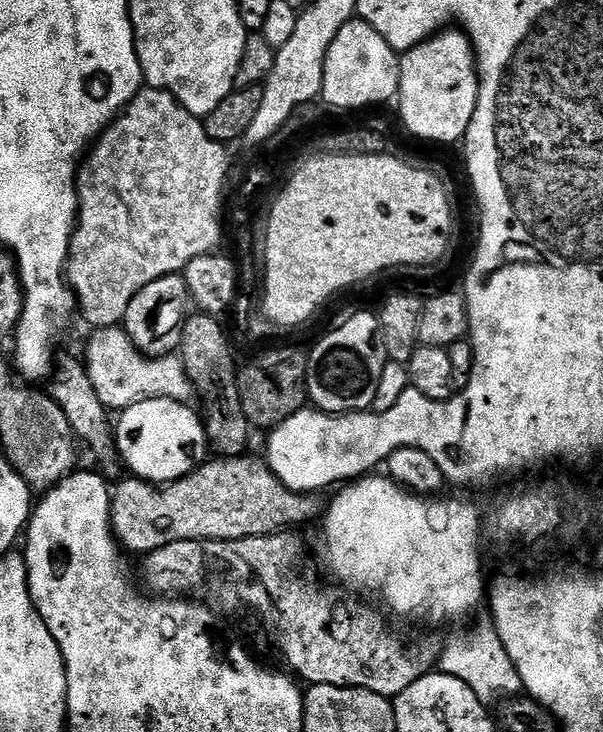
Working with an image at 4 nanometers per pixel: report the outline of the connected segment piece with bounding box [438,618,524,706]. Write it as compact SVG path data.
M488 618L478 621L473 626L472 633L460 632L457 636L450 637L448 644L446 640L438 668L448 676L466 682L466 686L470 686L470 690L474 690L474 694L486 706L495 705L501 698L515 698L524 692L518 666L510 662L510 654L506 654L506 646L502 646L502 638L498 638L496 628Z

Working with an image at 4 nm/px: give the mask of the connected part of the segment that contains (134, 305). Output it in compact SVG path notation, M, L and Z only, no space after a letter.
M183 275L163 276L150 286L142 286L124 315L123 329L139 352L146 356L171 356L180 347L184 322L190 315L188 287Z

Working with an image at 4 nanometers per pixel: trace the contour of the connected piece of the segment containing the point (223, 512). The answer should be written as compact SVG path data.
M252 454L212 459L197 466L189 476L183 476L180 480L171 481L163 486L157 486L149 481L135 478L127 478L128 480L122 481L117 488L115 485L115 487L111 489L112 535L115 536L117 545L119 545L125 553L140 552L139 554L147 554L154 550L162 550L162 546L170 546L170 542L182 542L183 540L241 540L247 536L271 536L274 532L295 529L297 527L295 524L304 524L307 520L314 519L316 515L316 519L321 515L322 504L320 508L321 497L319 495L290 490L271 472L263 459L255 460Z

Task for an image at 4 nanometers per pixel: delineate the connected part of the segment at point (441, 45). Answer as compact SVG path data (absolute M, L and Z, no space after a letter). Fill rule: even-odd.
M441 30L429 36L421 44L415 44L409 52L400 56L400 91L398 105L404 124L420 140L433 140L436 144L452 144L463 141L476 109L479 81L476 75L476 57L472 42L460 30Z

